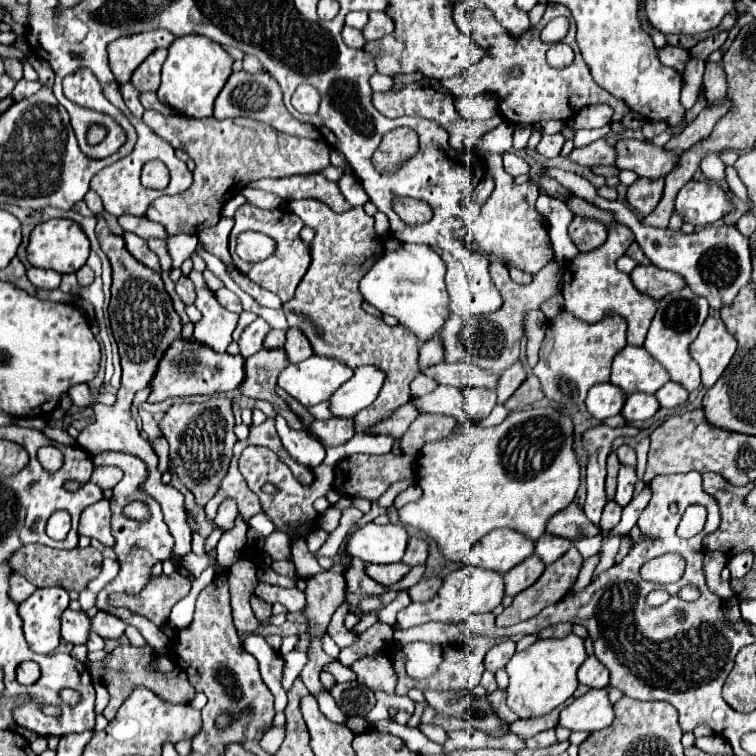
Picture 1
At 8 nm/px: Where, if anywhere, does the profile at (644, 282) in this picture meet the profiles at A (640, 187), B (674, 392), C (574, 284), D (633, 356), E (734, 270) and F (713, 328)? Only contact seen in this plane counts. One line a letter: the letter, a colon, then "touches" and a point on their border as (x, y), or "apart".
A: apart
B: apart
C: touches (638, 289)
D: apart
E: touches (671, 271)
F: apart

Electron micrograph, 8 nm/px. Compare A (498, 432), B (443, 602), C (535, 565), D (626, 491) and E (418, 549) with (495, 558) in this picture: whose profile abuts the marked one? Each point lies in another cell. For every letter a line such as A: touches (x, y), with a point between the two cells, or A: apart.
A: touches (497, 529)
B: touches (485, 568)
C: touches (517, 564)
D: apart
E: apart

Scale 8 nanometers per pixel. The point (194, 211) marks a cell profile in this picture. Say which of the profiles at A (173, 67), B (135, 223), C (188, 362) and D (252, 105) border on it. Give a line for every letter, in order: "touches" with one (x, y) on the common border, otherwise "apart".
A: touches (193, 116)
B: touches (159, 223)
C: apart
D: touches (268, 124)

